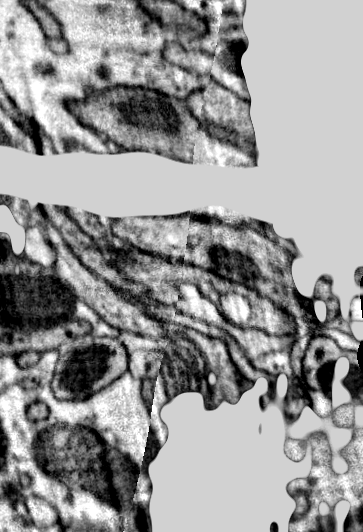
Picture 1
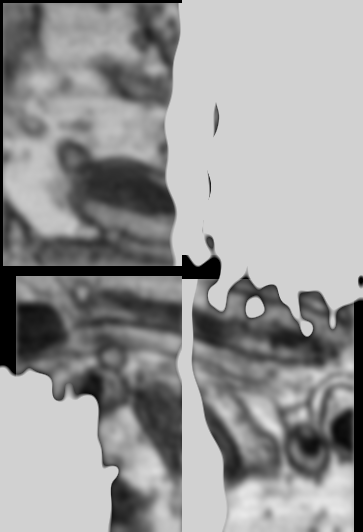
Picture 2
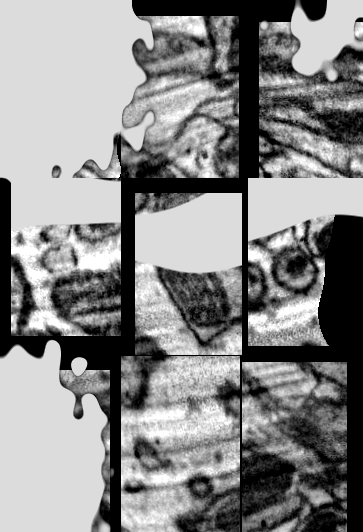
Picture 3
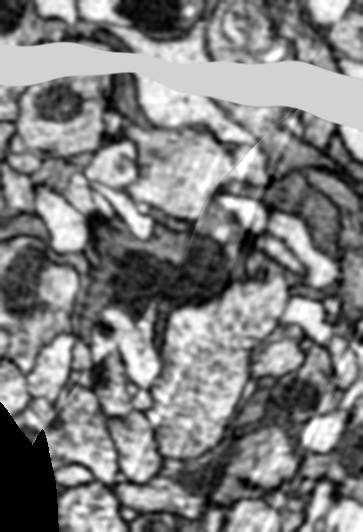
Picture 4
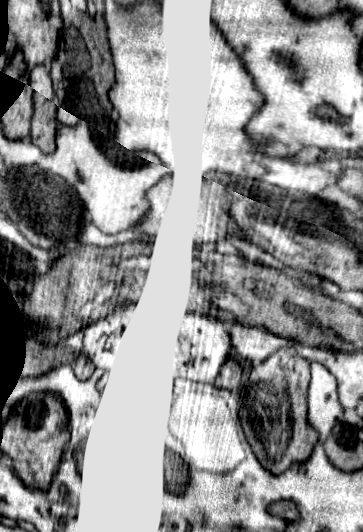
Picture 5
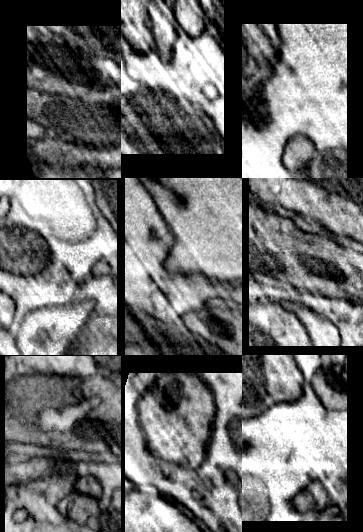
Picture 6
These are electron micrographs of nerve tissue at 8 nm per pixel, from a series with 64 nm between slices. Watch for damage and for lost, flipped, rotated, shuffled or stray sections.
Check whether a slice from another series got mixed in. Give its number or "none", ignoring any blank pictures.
4

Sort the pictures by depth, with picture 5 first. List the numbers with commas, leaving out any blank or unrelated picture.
5, 6, 2, 3, 1

